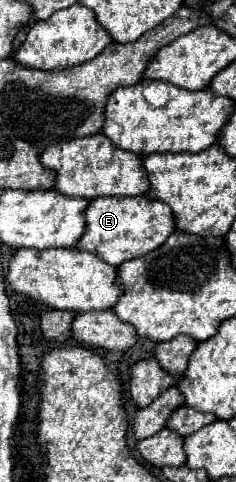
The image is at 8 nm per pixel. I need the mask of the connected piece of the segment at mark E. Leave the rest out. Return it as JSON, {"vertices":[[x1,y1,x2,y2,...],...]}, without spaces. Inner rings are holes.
{"vertices":[[97,197,87,209,87,231,79,239,79,251,91,251,105,263,119,267,123,261,141,257,157,249,175,231,173,211,167,203,149,197]]}

